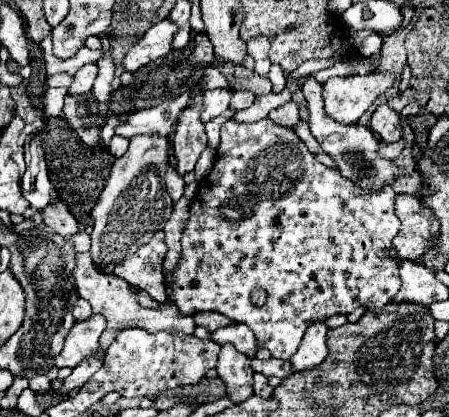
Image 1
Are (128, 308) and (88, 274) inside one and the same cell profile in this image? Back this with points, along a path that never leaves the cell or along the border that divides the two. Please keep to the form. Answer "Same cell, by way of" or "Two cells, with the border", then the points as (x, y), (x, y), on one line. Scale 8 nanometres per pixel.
Same cell, by way of (108, 292), (102, 281)

